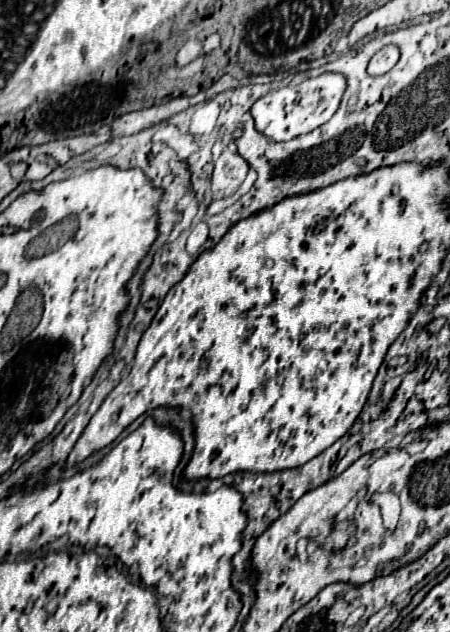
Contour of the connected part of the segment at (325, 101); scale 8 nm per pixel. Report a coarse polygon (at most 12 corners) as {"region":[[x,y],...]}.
{"region":[[342,74],[272,90],[250,108],[256,130],[292,140],[332,118]]}

